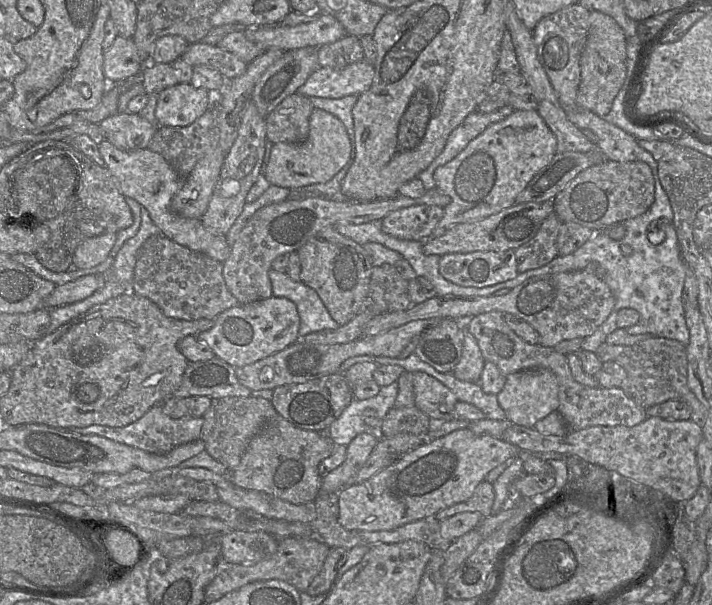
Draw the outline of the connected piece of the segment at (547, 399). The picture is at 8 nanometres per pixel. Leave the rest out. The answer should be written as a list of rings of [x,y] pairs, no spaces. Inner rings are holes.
[[[532,369],[506,376],[506,383],[497,398],[509,421],[516,425],[534,428],[539,420],[558,410],[558,394],[559,384],[553,372],[548,369]]]

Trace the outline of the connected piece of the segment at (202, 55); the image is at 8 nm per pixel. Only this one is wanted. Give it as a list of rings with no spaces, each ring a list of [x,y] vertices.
[[[201,41],[190,44],[181,59],[193,67],[203,65],[217,69],[227,81],[242,75],[248,66],[233,53]]]

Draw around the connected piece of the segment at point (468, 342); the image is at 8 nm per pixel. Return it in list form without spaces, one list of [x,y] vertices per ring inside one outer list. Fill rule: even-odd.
[[[463,322],[463,349],[459,363],[456,365],[453,375],[462,381],[479,382],[485,360],[478,346],[476,338],[466,329]]]

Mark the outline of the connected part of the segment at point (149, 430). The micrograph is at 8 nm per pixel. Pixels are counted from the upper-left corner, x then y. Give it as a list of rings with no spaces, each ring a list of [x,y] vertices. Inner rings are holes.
[[[155,405],[137,421],[125,427],[108,427],[102,425],[90,425],[82,428],[65,428],[83,435],[98,435],[107,439],[141,449],[148,453],[162,455],[174,448],[201,438],[203,417],[185,417],[174,419],[167,416],[162,405]]]

